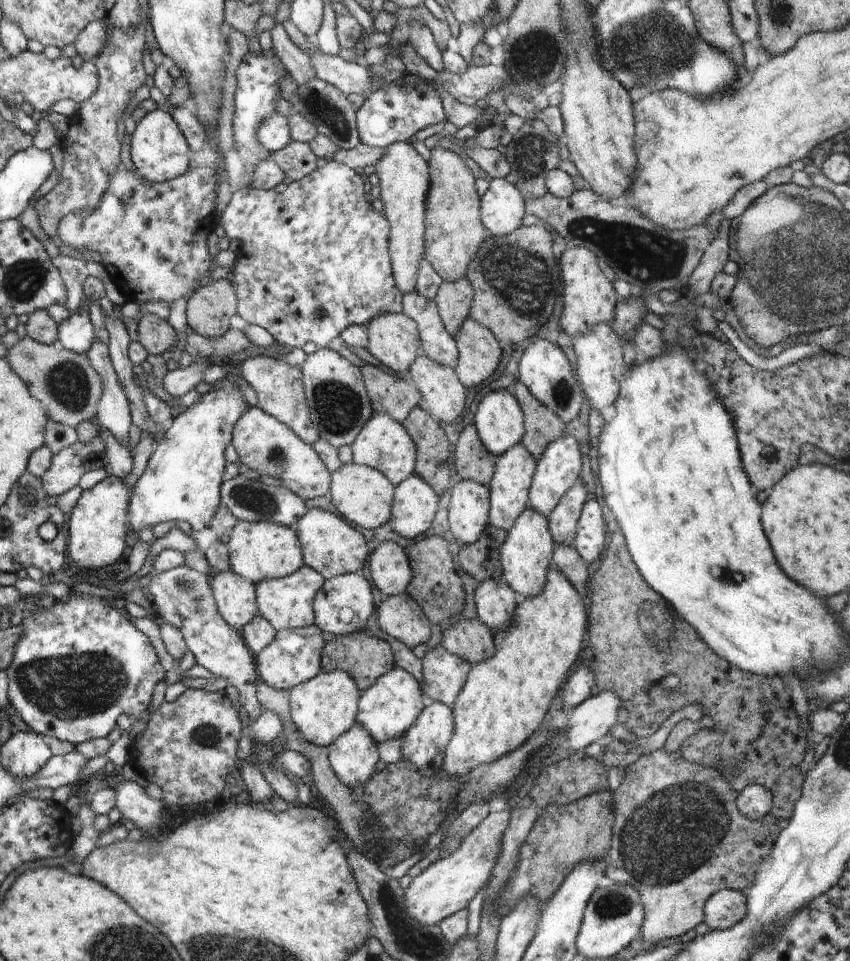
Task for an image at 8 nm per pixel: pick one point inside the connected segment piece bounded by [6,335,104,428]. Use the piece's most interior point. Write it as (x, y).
(64, 382)

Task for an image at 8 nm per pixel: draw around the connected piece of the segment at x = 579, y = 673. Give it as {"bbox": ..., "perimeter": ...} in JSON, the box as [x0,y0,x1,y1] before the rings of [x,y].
{"bbox":[562,665,596,711],"perimeter":[[[580,665],[574,669],[564,686],[562,706],[564,711],[570,711],[592,695],[596,686],[596,676],[590,668]]]}

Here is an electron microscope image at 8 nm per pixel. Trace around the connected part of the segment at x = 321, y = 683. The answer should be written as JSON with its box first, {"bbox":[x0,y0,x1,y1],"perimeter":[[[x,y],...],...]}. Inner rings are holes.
{"bbox":[289,669,361,747],"perimeter":[[[334,669],[320,671],[314,678],[289,689],[289,707],[292,722],[296,724],[300,736],[314,746],[328,747],[336,738],[346,734],[358,722],[358,701],[361,690],[347,672]]]}

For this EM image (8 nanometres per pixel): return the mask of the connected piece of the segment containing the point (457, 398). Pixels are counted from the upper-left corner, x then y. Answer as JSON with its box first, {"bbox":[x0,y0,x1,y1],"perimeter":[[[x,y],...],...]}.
{"bbox":[408,354,467,423],"perimeter":[[[420,354],[408,371],[411,383],[420,391],[423,407],[435,419],[448,423],[462,414],[467,387],[460,382],[455,369]]]}

